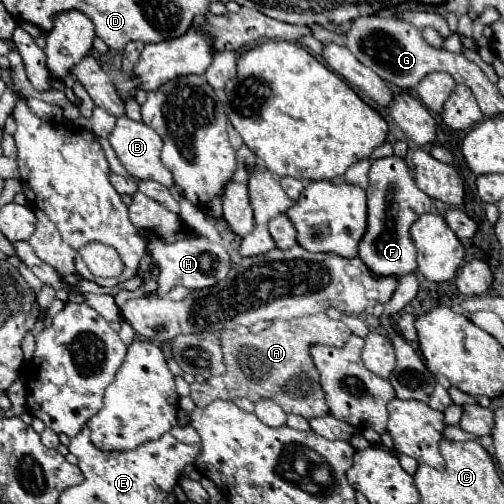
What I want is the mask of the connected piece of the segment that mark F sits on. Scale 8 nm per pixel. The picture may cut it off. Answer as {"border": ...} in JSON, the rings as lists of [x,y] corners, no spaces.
{"border":[[[391,155],[383,159],[375,159],[369,171],[369,187],[367,187],[367,233],[359,243],[359,257],[375,275],[395,275],[401,277],[417,269],[415,247],[409,235],[411,225],[433,207],[433,199],[425,195],[409,175],[405,159]]]}

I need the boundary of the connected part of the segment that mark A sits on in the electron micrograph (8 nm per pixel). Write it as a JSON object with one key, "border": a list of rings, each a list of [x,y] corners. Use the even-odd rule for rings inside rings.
{"border":[[[327,313],[297,317],[291,321],[273,321],[273,325],[257,335],[247,333],[239,335],[231,329],[221,333],[223,347],[223,363],[227,371],[223,375],[211,377],[205,383],[191,383],[191,399],[197,407],[207,407],[215,399],[235,401],[239,397],[247,397],[251,401],[271,399],[285,413],[295,413],[305,419],[325,415],[327,405],[317,379],[317,369],[313,367],[309,345],[325,343],[333,347],[343,347],[351,337],[349,327],[343,321],[335,321],[327,317]]]}

